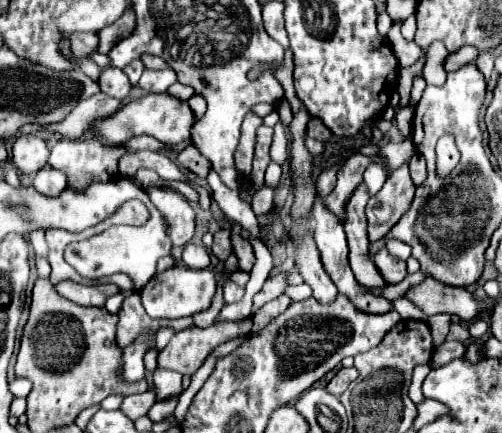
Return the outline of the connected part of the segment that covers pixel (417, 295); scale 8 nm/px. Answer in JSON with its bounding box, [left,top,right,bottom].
[404,277,482,321]

